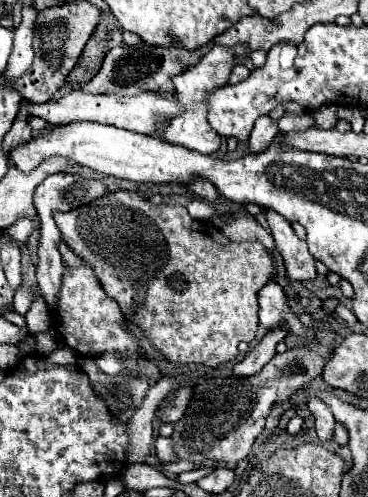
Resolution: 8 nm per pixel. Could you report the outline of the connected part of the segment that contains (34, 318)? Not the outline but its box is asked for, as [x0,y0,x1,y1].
[25,291,53,334]

